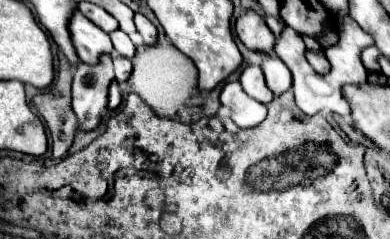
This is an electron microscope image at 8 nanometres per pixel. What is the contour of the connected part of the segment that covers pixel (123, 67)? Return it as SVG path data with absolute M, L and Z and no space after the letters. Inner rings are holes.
M116 57L114 59L114 71L116 71L116 81L122 83L128 79L128 75L132 73L132 61L126 57Z

